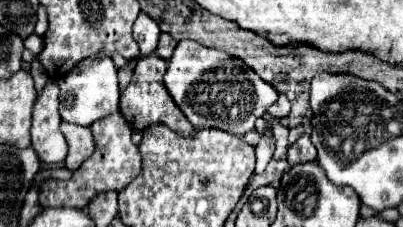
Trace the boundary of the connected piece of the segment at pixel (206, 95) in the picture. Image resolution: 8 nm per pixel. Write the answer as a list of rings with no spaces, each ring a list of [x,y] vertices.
[[[194,40],[178,42],[174,56],[168,60],[164,86],[192,126],[218,128],[236,136],[244,136],[252,130],[254,122],[266,112],[266,108],[278,100],[278,92],[240,58],[218,48],[196,44]]]

